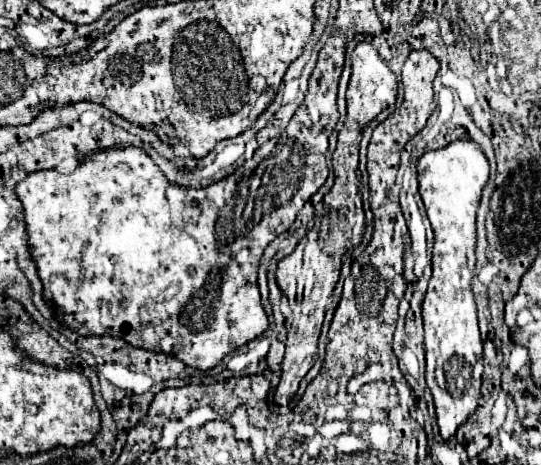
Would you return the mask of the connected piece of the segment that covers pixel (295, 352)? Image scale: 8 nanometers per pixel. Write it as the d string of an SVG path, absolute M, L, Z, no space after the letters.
M358 43L352 51L352 77L346 91L347 117L344 127L338 133L338 147L334 151L334 185L328 195L324 195L322 203L316 205L316 223L306 233L294 251L278 263L276 279L287 297L292 317L286 319L288 339L286 339L286 355L282 363L282 377L274 393L274 401L278 405L288 405L294 393L298 391L298 383L312 369L318 357L318 340L324 316L336 283L340 277L342 257L360 245L360 239L366 231L366 218L360 199L358 199L358 143L362 139L364 127L386 107L396 101L396 75L390 71L386 61L378 55L378 51L370 43Z

